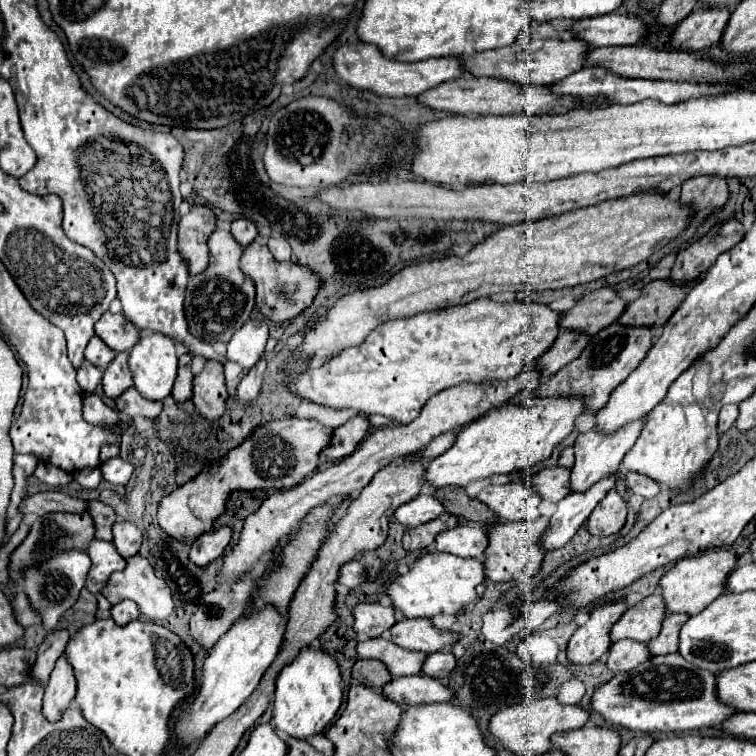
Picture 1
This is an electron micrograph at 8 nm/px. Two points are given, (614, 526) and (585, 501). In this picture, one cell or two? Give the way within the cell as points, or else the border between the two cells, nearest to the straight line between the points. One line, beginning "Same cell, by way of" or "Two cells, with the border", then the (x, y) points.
Two cells, with the border (586, 523), (591, 512), (597, 507), (597, 504), (612, 489), (615, 489)

